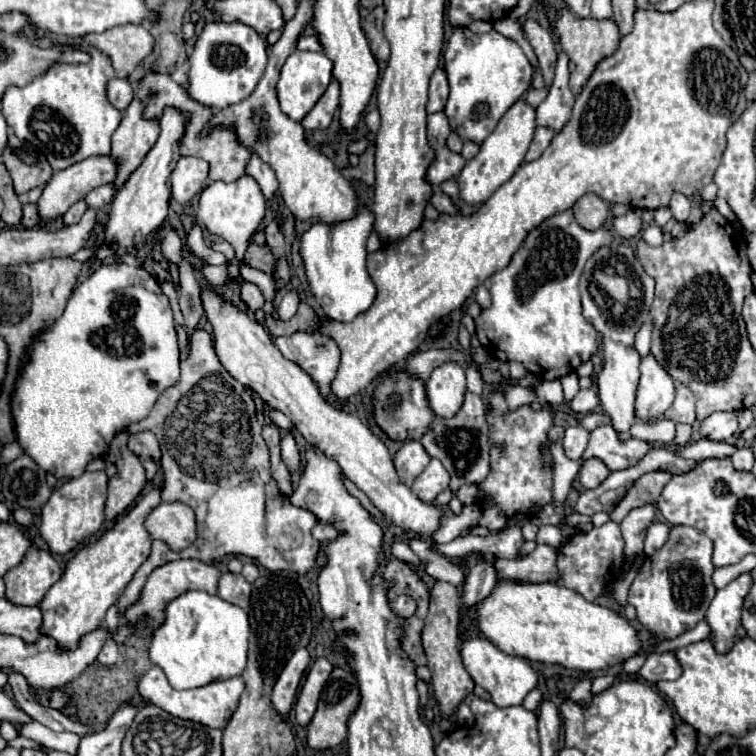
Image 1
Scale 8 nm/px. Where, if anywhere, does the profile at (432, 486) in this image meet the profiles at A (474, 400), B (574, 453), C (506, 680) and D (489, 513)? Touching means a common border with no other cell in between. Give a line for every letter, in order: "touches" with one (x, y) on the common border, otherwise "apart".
A: touches (444, 467)
B: apart
C: apart
D: apart

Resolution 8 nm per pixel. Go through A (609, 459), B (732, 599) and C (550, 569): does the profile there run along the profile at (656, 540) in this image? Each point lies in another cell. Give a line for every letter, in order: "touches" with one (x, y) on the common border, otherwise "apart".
A: apart
B: apart
C: apart

